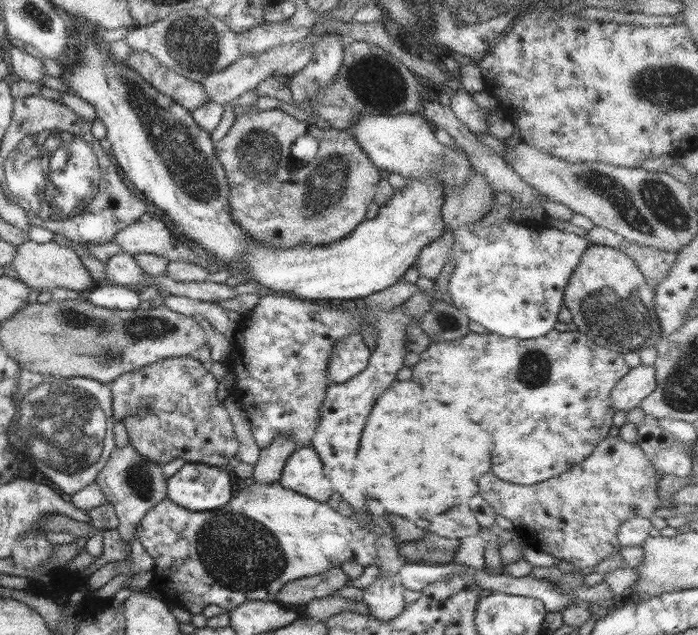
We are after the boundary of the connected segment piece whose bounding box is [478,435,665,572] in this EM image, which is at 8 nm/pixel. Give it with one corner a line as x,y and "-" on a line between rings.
608,435
584,462
544,482
530,486
512,484
500,480
490,470
480,477
478,484
479,495
492,505
496,515
514,523
514,529
528,546
538,552
546,552
553,557
571,562
574,568
586,572
601,560
619,552
622,546
617,537
622,523
633,516
650,520
653,517
653,510
665,506
657,496
657,480
654,476
656,476
654,465
646,459
644,452
636,444
625,442
619,436

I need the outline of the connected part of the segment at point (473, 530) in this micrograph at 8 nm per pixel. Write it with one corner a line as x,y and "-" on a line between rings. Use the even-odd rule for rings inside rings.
468,504
455,506
443,514
430,518
429,522
428,531
451,539
476,536
481,528

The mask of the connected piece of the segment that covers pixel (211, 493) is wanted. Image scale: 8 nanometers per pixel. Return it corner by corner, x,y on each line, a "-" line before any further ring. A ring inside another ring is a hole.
186,463
167,478
167,498
191,512
222,508
232,497
232,478
221,467

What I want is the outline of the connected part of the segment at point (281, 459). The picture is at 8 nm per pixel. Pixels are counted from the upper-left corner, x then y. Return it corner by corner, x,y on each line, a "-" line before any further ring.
276,435
270,446
261,448
260,459
255,465
253,478
256,483
270,484
281,477
290,456
297,450
296,442
286,435

